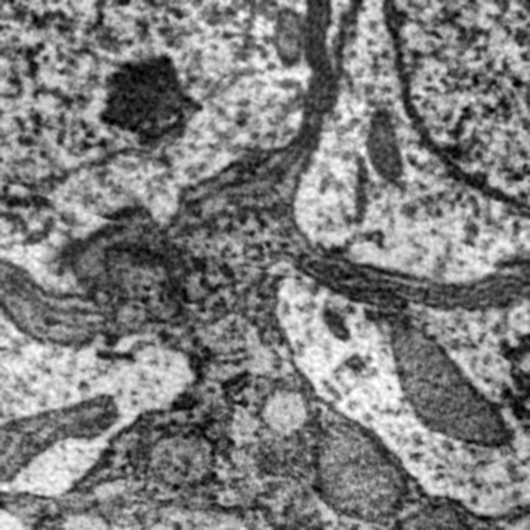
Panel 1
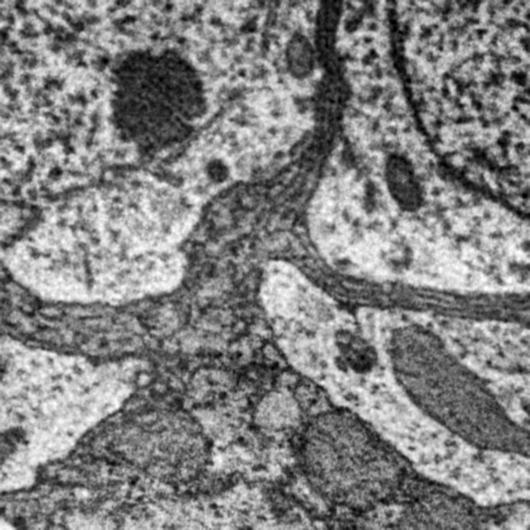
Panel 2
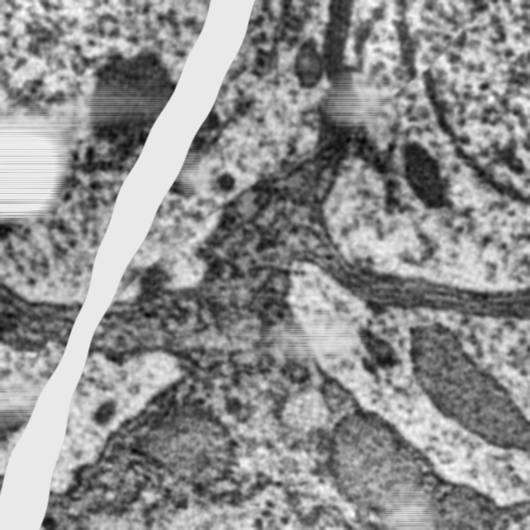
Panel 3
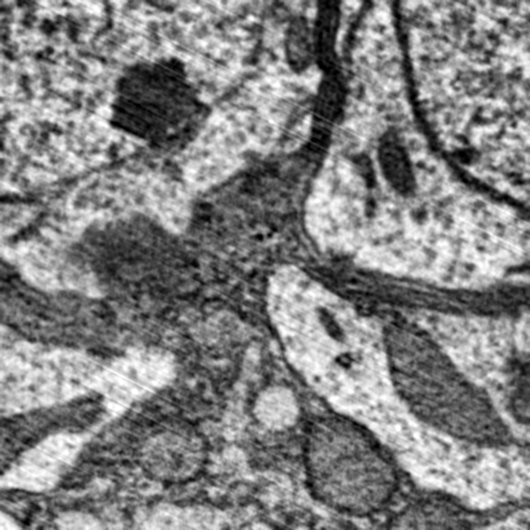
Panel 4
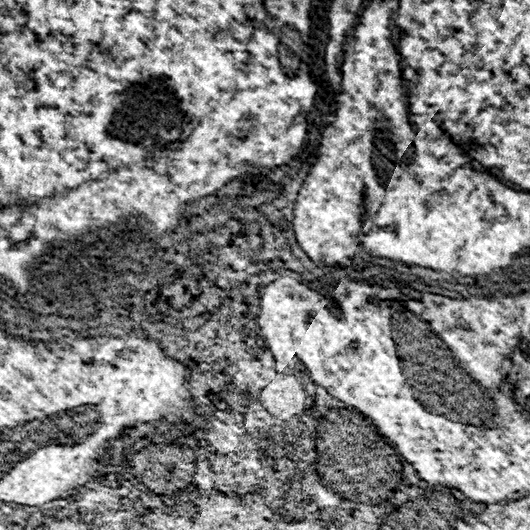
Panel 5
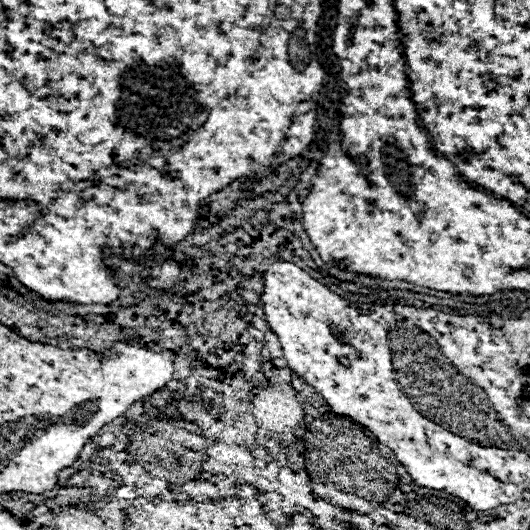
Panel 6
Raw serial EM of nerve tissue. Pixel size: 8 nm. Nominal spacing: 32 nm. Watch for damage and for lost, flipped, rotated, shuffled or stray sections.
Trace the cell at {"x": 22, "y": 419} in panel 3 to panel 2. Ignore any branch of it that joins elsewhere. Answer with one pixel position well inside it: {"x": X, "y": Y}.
{"x": 37, "y": 413}

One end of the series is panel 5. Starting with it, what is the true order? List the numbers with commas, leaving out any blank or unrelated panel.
5, 1, 4, 6, 3, 2

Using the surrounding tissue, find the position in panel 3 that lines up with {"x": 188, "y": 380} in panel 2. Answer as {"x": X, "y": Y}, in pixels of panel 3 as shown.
{"x": 211, "y": 380}

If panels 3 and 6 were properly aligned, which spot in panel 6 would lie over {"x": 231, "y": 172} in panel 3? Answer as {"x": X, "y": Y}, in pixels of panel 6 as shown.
{"x": 221, "y": 160}

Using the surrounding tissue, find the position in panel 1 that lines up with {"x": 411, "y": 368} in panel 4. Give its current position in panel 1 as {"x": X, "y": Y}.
{"x": 420, "y": 372}

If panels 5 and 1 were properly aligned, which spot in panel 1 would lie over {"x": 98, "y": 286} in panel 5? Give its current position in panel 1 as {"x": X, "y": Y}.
{"x": 115, "y": 278}

